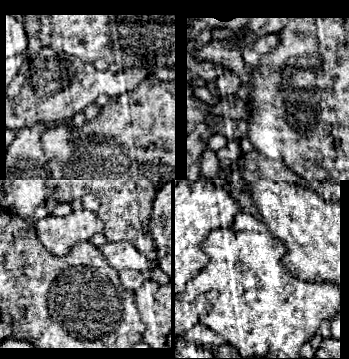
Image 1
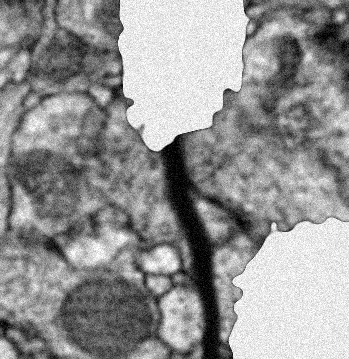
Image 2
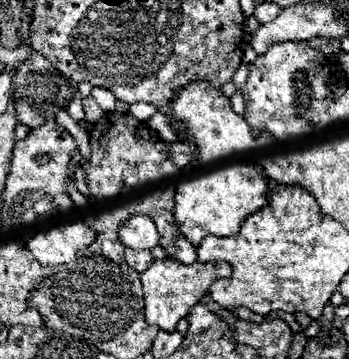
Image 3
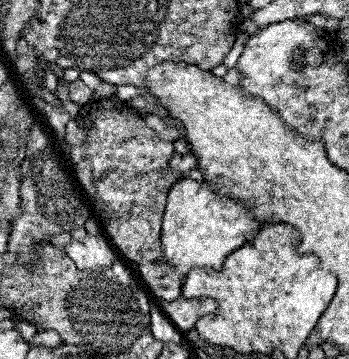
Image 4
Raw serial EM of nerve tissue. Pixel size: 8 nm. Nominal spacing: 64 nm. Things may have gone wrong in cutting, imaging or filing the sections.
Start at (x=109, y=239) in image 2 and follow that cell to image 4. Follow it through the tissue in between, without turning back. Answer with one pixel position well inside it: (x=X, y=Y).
(x=95, y=254)

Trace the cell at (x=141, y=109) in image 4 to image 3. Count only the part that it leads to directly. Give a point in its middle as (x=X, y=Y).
(x=159, y=124)

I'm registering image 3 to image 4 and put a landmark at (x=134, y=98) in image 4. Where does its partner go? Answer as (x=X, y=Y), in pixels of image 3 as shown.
(x=145, y=118)

